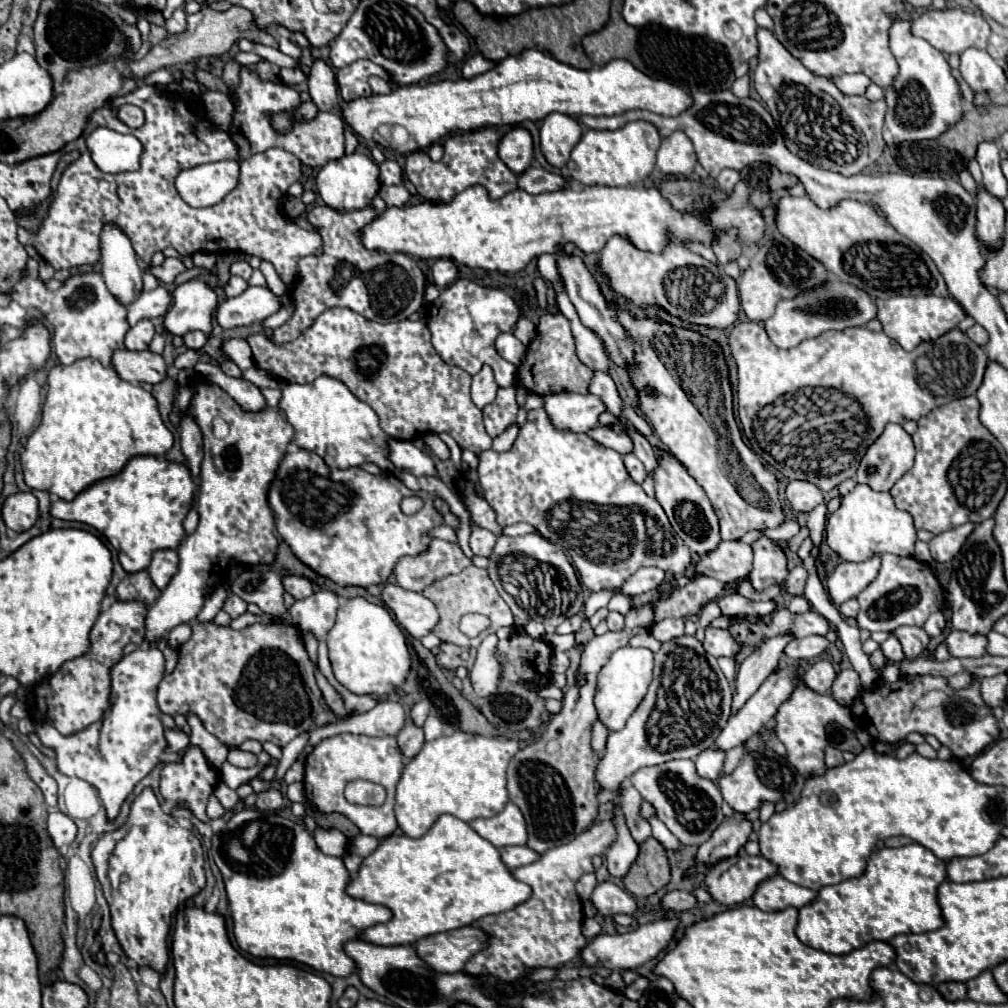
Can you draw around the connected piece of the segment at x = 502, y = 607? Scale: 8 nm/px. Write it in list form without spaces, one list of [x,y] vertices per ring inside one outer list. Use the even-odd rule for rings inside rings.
[[[469,566],[467,570],[459,572],[459,574],[453,574],[451,578],[443,578],[435,584],[431,584],[427,590],[423,590],[423,596],[429,598],[435,608],[439,610],[439,626],[435,626],[435,634],[439,636],[439,640],[443,642],[451,642],[451,644],[457,644],[461,648],[477,648],[479,642],[491,634],[491,632],[497,632],[501,626],[513,626],[513,614],[507,606],[507,602],[499,596],[499,592],[495,590],[495,584],[491,582],[487,570],[483,568],[477,568],[477,566]],[[469,612],[479,612],[479,614],[485,614],[489,620],[491,620],[491,626],[481,632],[477,638],[467,638],[461,630],[459,630],[459,618],[463,614],[469,614]]]

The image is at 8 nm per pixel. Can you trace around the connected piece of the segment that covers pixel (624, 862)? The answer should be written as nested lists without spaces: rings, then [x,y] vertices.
[[[619,806],[615,808],[615,824],[617,824],[617,830],[619,830],[619,838],[607,850],[607,870],[613,878],[623,878],[629,872],[631,864],[635,862],[639,846],[631,838],[629,828],[623,822],[623,812],[619,810]]]

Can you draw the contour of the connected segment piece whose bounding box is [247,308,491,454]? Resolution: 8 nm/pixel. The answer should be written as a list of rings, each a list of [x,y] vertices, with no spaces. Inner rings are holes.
[[[331,308],[325,310],[311,328],[307,328],[297,340],[275,344],[265,334],[251,334],[247,338],[253,362],[257,368],[273,374],[275,378],[283,382],[293,384],[307,384],[313,382],[319,376],[331,376],[335,380],[341,380],[351,394],[355,394],[359,400],[367,402],[379,416],[381,428],[387,436],[395,440],[413,440],[421,438],[423,434],[441,434],[447,432],[463,450],[471,450],[475,454],[491,448],[491,436],[483,430],[483,418],[481,410],[471,402],[469,386],[471,376],[457,368],[449,366],[439,358],[439,354],[431,346],[431,332],[425,322],[411,322],[403,320],[397,324],[377,324],[361,314],[349,310],[349,308]]]

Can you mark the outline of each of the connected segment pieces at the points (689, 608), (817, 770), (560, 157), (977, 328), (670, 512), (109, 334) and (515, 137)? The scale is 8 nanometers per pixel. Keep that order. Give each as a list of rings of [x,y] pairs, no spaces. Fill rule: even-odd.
[[[695,576],[693,580],[689,580],[685,586],[673,586],[669,582],[663,582],[659,584],[657,588],[653,588],[651,592],[645,592],[641,596],[623,596],[623,594],[615,594],[609,602],[609,610],[615,610],[619,614],[627,614],[631,608],[641,608],[641,606],[651,606],[653,608],[653,624],[665,620],[665,618],[689,618],[689,616],[695,616],[701,612],[701,608],[711,602],[711,600],[717,600],[725,594],[725,584],[715,580],[715,578],[709,578],[709,576]]]
[[[799,684],[799,690],[795,690],[795,698],[791,698],[791,702],[785,702],[779,708],[779,714],[775,716],[775,722],[777,722],[775,724],[777,738],[787,748],[787,760],[805,778],[821,776],[827,770],[827,766],[825,766],[825,746],[827,746],[825,728],[827,728],[827,724],[837,722],[839,726],[843,726],[847,730],[857,730],[859,728],[859,724],[857,724],[857,720],[855,720],[855,716],[851,714],[849,708],[837,704],[831,696],[821,696],[821,694],[815,694],[813,690],[807,690],[805,684]]]
[[[555,112],[545,116],[545,120],[539,126],[539,132],[541,152],[545,160],[555,168],[565,170],[573,146],[583,136],[583,126],[579,126],[579,122],[575,122],[571,116]]]
[[[973,324],[969,330],[967,330],[967,336],[973,340],[973,342],[979,342],[979,346],[985,346],[989,342],[989,334],[987,330],[981,326],[981,324]]]
[[[655,448],[655,454],[659,454],[659,470],[655,470],[653,478],[655,478],[655,496],[659,500],[659,504],[663,506],[673,530],[677,532],[677,536],[685,542],[685,546],[703,556],[707,552],[713,552],[717,548],[717,544],[721,542],[719,536],[719,518],[711,506],[711,500],[707,498],[705,490],[689,476],[687,468],[677,462],[675,458],[671,458],[667,452]]]
[[[97,272],[71,276],[65,286],[51,292],[37,278],[23,276],[11,292],[11,298],[23,308],[35,306],[47,314],[53,326],[53,350],[61,364],[71,364],[79,358],[95,358],[103,366],[111,366],[111,356],[115,350],[125,350],[125,334],[131,328],[127,322],[127,308],[111,296],[103,276]]]
[[[525,128],[507,132],[499,144],[499,158],[513,174],[523,174],[533,160],[533,140]]]

